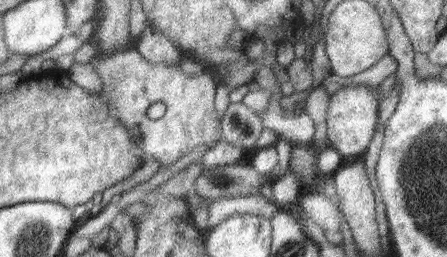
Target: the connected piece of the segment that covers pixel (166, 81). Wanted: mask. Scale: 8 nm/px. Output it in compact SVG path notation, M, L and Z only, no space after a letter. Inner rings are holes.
M136 44L129 49L121 49L111 56L101 57L101 55L97 55L92 59L92 64L103 80L102 95L104 98L122 121L129 126L143 154L147 154L149 158L157 159L161 166L171 166L197 148L210 148L212 150L219 141L223 140L219 136L222 126L219 126L219 121L215 120L213 102L213 100L217 100L219 81L211 78L208 73L191 77L191 75L183 73L181 68L173 63L153 63L141 53L141 49ZM157 102L167 106L167 113L160 119L149 118L149 108Z

